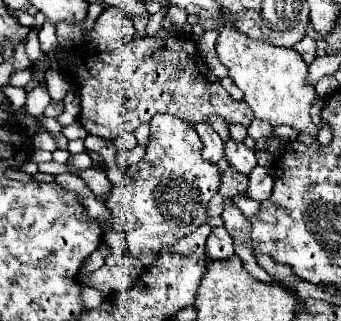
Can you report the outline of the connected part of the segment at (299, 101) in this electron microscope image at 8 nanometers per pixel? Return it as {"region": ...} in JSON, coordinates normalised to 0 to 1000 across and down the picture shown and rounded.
{"region":[[[642,78],[636,97],[642,134],[630,153],[642,190],[672,209],[672,240],[713,283],[713,308],[742,340],[748,364],[795,383],[795,396],[848,389],[877,414],[906,414],[924,427],[930,389],[912,377],[906,340],[930,308],[930,283],[900,246],[900,196],[889,178],[848,146],[730,121],[718,103],[701,103],[672,78]]]}

